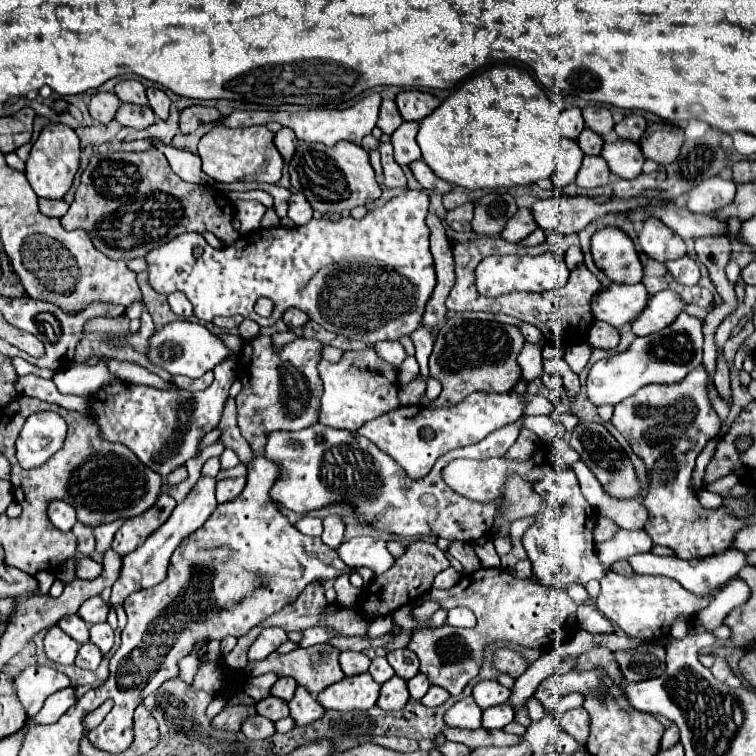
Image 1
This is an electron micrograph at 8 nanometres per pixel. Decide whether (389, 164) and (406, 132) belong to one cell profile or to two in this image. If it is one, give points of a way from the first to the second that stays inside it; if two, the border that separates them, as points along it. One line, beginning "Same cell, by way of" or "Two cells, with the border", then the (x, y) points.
Two cells, with the border (390, 143), (392, 143), (393, 146), (394, 160), (396, 160), (396, 162), (402, 167)

